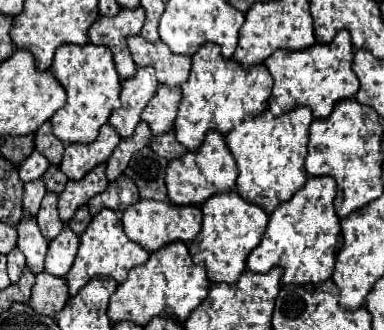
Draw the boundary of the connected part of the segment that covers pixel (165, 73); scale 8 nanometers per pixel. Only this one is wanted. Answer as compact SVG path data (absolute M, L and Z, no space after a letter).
M133 35L131 39L127 39L127 45L135 65L155 67L159 83L181 85L183 81L187 81L191 71L191 57L175 55L163 41L151 43L151 41L145 41L141 35Z

